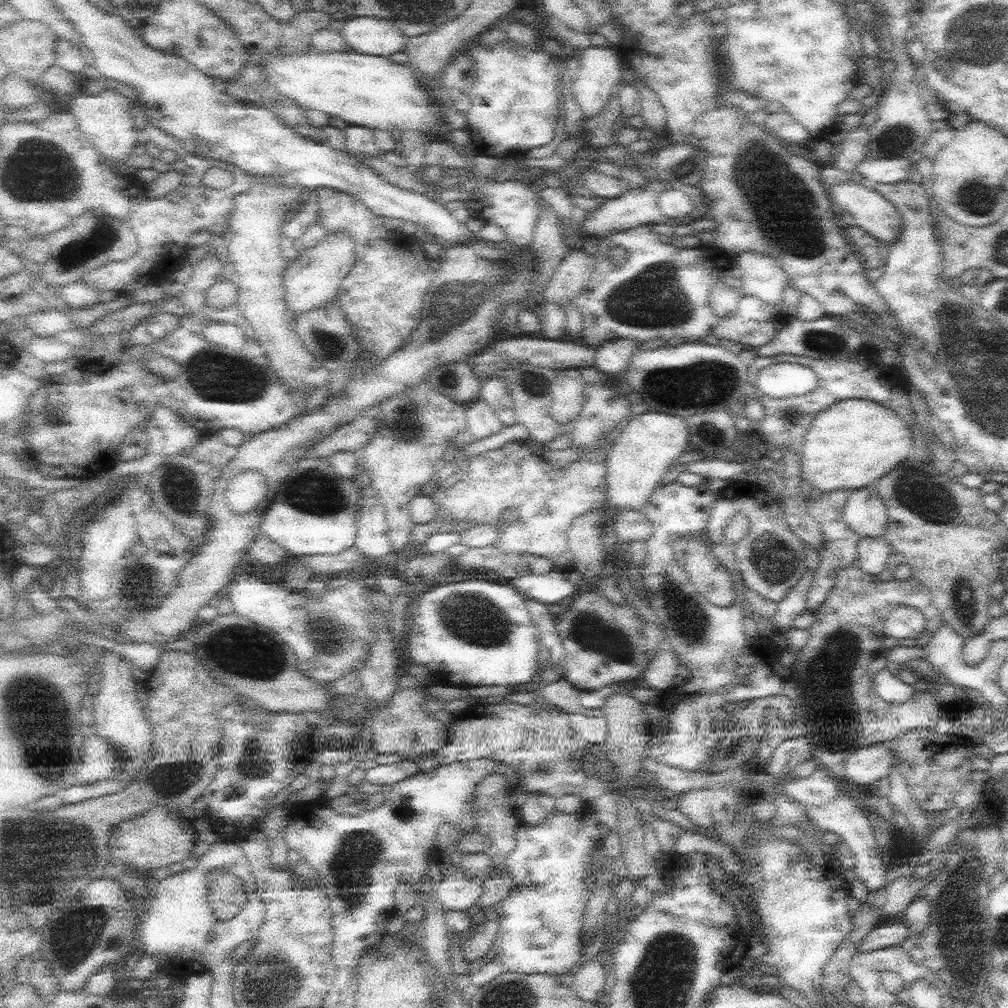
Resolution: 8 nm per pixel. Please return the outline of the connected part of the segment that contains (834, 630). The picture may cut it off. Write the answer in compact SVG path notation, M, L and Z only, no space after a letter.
M856 562L849 564L846 568L841 568L837 577L834 578L834 587L826 601L814 611L815 620L809 628L811 637L808 644L796 652L796 662L793 665L795 677L798 680L795 688L796 690L802 689L802 700L808 710L808 720L812 725L812 728L804 736L813 747L813 756L823 769L843 787L850 789L858 787L857 805L865 811L874 807L873 790L860 786L847 777L845 762L848 758L865 746L880 743L891 745L900 735L914 731L916 728L933 728L936 722L942 718L936 696L925 686L920 686L908 702L890 703L878 696L873 679L868 674L868 664L881 655L879 648L884 644L886 638L883 631L886 617L891 610L900 605L919 608L926 619L925 630L931 635L936 634L943 624L942 615L934 605L930 592L917 578L910 577L907 580L895 578L889 582L882 582L882 580L878 580L877 575L864 572Z

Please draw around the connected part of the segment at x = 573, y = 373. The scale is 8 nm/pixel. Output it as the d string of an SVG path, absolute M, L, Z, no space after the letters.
M570 367L557 371L550 388L550 414L561 425L568 427L586 402L586 381L579 369Z

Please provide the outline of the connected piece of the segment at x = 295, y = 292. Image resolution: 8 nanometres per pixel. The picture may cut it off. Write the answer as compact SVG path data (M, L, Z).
M348 232L330 233L324 240L312 248L301 247L301 255L286 266L284 271L285 299L290 308L297 314L324 306L337 298L341 282L355 266L356 241Z

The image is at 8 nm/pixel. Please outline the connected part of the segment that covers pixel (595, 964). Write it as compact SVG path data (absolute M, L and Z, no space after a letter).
M588 958L588 962L581 963L573 971L574 981L572 988L576 990L576 995L586 1003L596 1003L607 996L605 994L605 973L607 968L600 964L597 958Z

